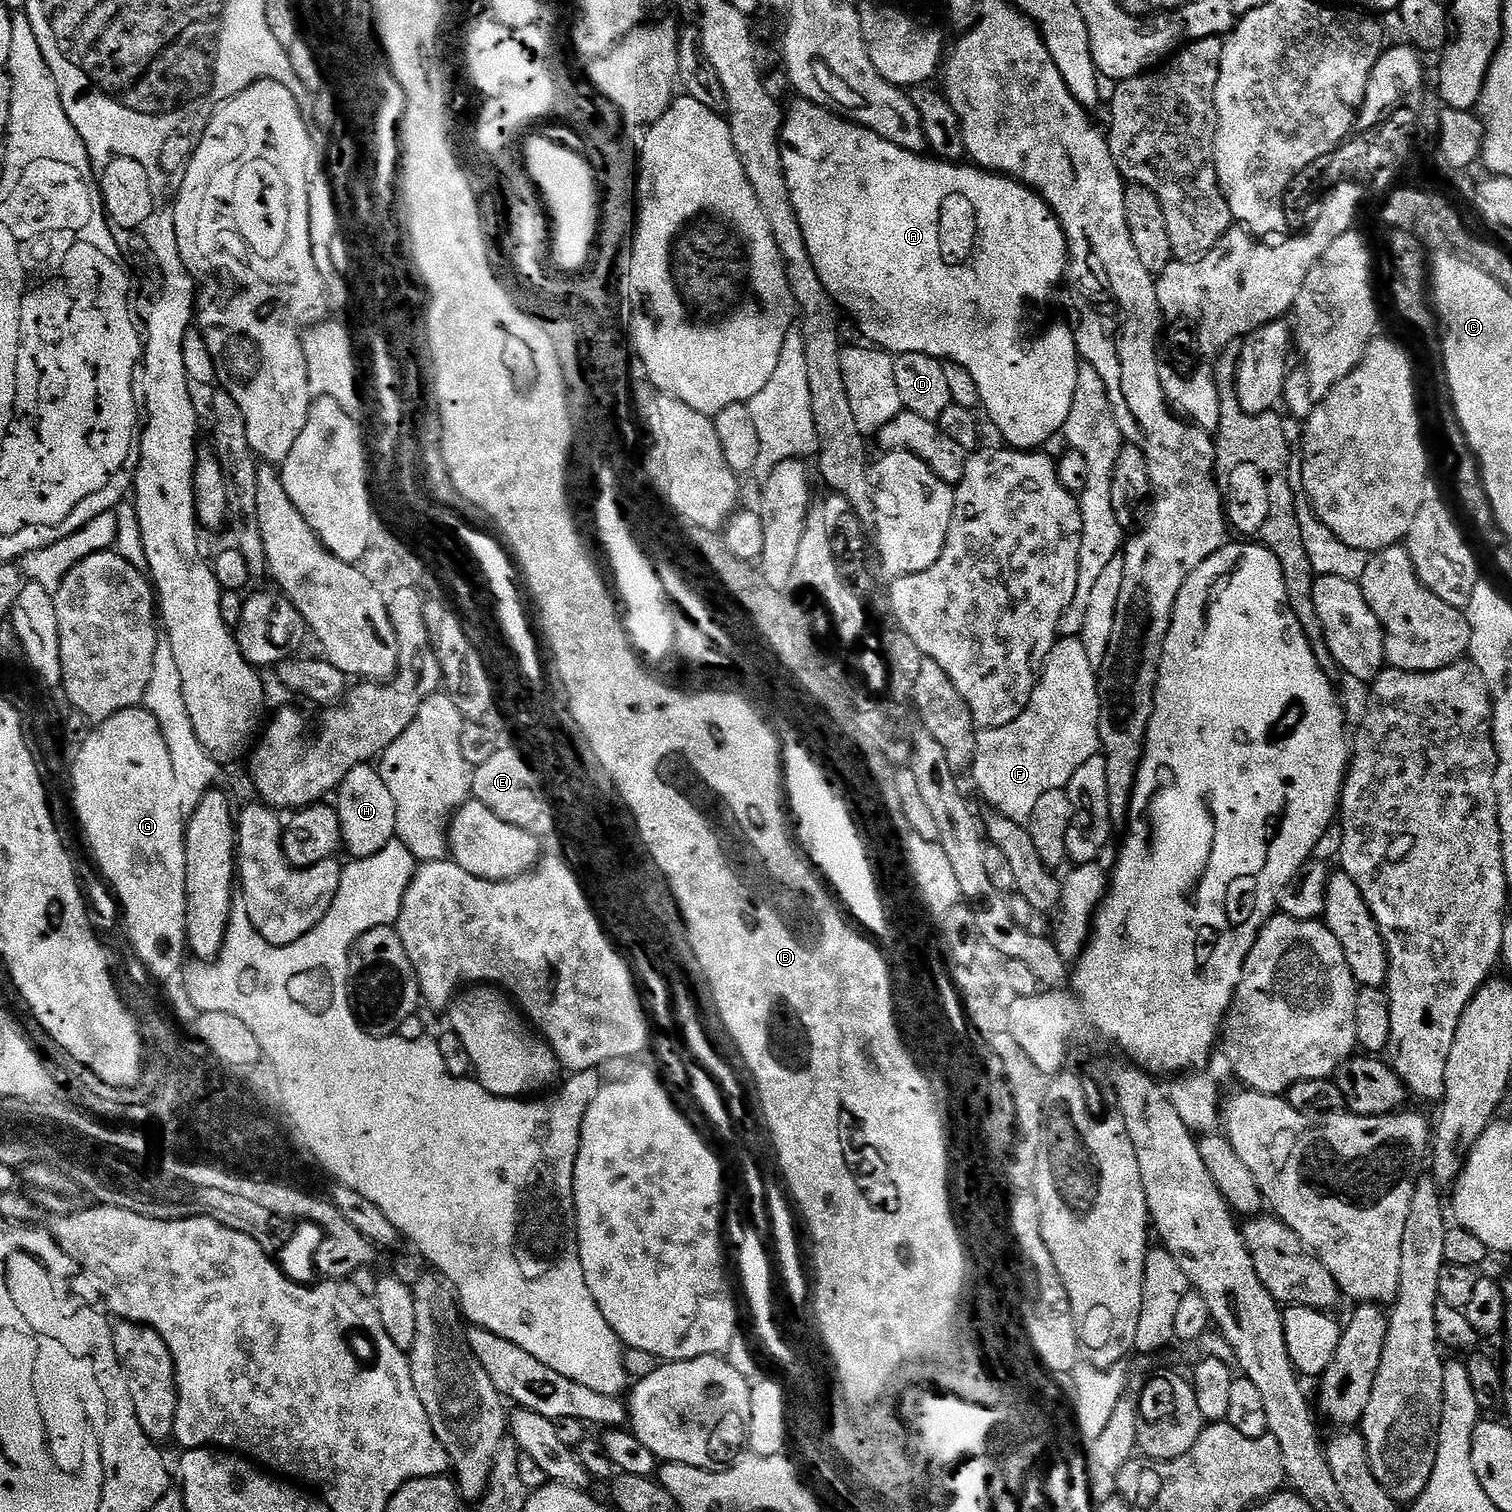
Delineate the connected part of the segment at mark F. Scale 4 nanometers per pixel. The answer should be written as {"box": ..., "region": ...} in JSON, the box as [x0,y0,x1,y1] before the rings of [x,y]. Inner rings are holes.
{"box":[970,636,1100,822],"region":[[[1060,636],[1044,663],[1034,694],[1014,722],[997,728],[986,728],[976,733],[976,753],[970,777],[986,803],[999,815],[1027,822],[1034,814],[1038,798],[1050,790],[1067,789],[1078,766],[1090,762],[1100,752],[1100,682],[1097,665],[1090,662],[1086,646],[1079,636]]]}

